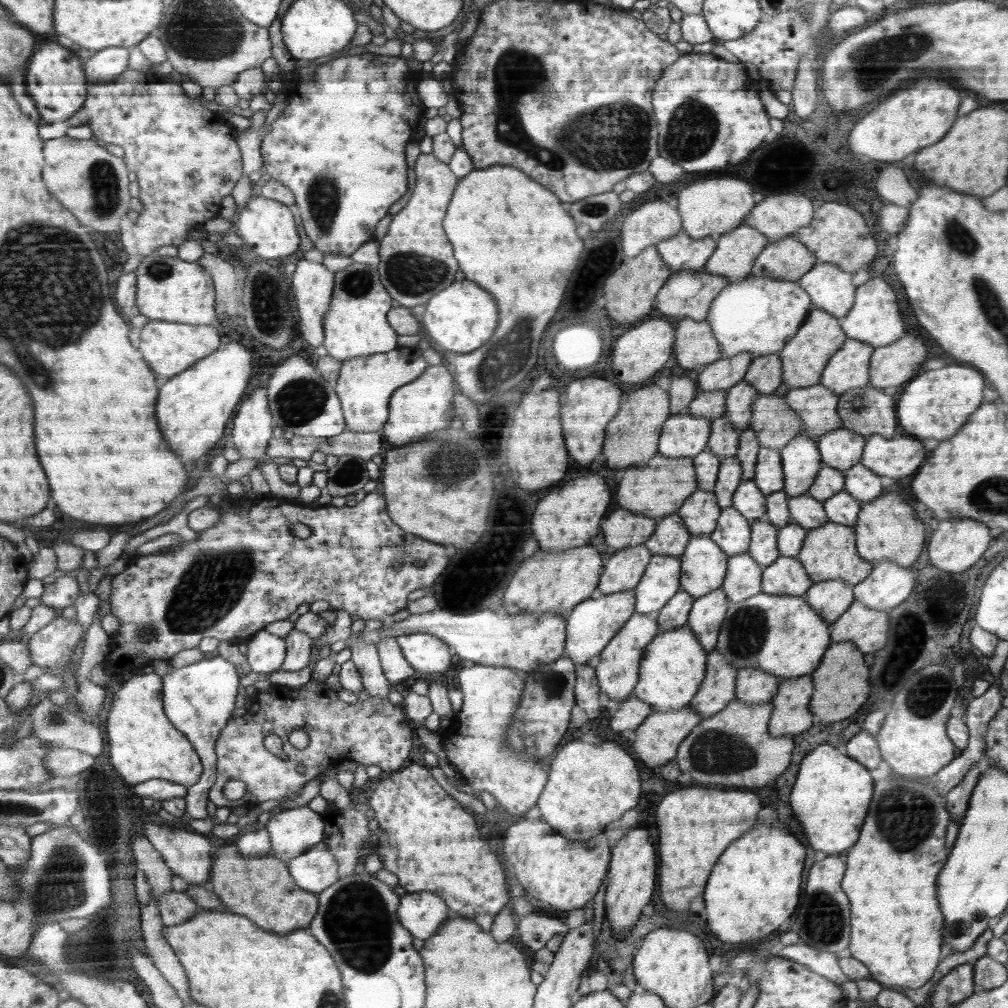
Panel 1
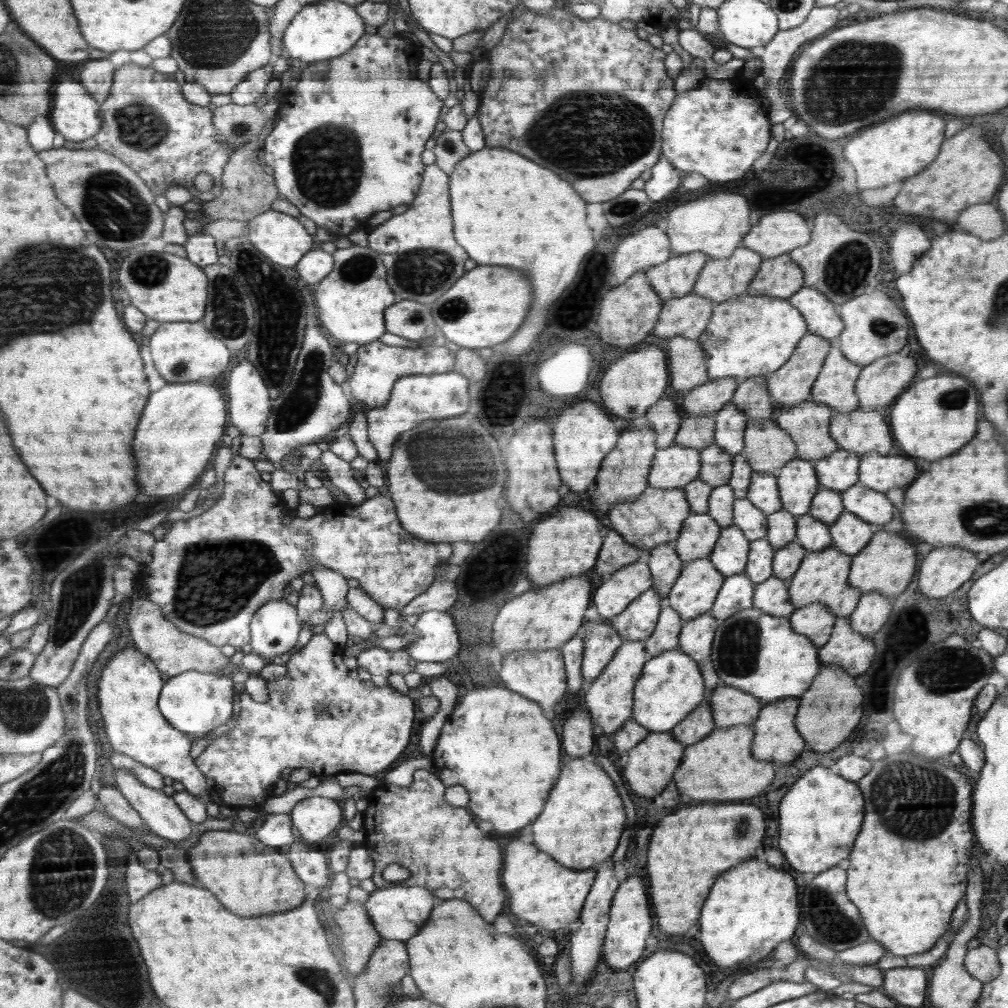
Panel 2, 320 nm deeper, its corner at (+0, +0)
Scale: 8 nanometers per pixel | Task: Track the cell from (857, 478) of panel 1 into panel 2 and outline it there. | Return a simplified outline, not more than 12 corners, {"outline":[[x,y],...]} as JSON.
{"outline":[[857,482],[841,493],[845,510],[883,528],[893,504]]}

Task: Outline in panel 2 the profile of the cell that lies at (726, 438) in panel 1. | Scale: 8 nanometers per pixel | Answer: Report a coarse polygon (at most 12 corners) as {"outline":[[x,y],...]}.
{"outline":[[712,443],[701,450],[699,478],[712,488],[729,484],[732,454]]}

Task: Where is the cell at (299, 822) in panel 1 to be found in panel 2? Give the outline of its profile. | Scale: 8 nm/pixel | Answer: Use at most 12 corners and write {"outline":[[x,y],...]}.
{"outline":[[305,798],[289,813],[308,844],[348,822],[344,800]]}

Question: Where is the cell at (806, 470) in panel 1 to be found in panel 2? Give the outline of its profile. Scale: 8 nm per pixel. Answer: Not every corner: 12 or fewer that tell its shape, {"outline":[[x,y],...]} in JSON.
{"outline":[[796,456],[778,471],[784,509],[808,514],[820,489],[814,462]]}

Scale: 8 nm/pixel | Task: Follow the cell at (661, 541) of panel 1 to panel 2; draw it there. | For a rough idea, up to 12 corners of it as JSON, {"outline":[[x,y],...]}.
{"outline":[[674,543],[650,550],[652,588],[662,606],[684,567]]}

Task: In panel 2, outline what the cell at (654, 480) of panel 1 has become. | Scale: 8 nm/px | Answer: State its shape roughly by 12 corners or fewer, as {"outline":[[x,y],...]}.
{"outline":[[649,486],[615,503],[608,528],[652,550],[692,514],[683,488]]}

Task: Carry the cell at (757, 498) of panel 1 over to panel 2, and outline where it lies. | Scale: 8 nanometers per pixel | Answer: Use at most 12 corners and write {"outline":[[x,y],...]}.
{"outline":[[747,498],[733,502],[733,525],[749,541],[767,535],[767,514]]}

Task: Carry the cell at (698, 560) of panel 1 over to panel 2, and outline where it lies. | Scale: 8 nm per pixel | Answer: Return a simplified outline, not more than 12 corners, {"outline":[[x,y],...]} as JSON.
{"outline":[[709,558],[684,565],[665,602],[684,622],[711,610],[725,578]]}

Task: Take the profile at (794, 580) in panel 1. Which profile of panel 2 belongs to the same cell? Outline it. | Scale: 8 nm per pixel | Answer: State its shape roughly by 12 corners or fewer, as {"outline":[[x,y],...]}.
{"outline":[[774,574],[755,587],[752,607],[789,617],[791,579]]}

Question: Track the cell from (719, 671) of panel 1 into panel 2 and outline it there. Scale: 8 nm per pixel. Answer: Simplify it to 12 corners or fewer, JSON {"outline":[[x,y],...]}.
{"outline":[[706,697],[671,736],[690,746],[717,728]]}

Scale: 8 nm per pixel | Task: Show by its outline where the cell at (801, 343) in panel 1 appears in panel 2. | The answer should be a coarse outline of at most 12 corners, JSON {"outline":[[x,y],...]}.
{"outline":[[804,335],[791,358],[764,376],[774,403],[809,400],[830,350]]}

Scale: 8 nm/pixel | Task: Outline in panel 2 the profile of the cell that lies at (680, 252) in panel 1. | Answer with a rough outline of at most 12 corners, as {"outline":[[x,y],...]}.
{"outline":[[673,255],[646,270],[664,301],[693,292],[710,257]]}

